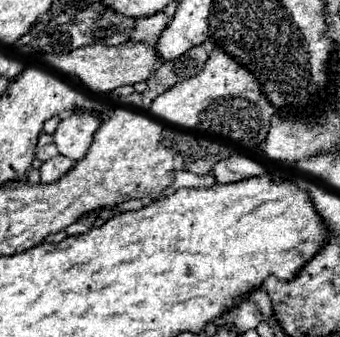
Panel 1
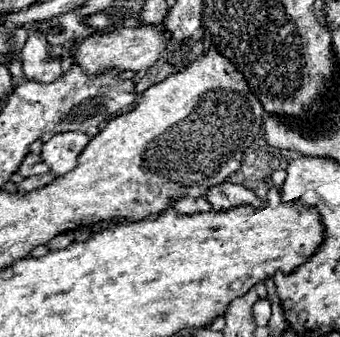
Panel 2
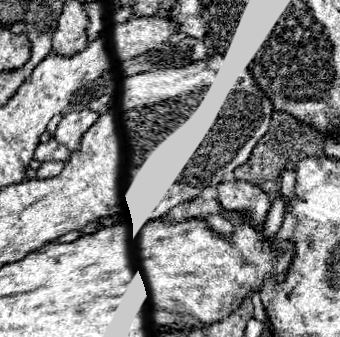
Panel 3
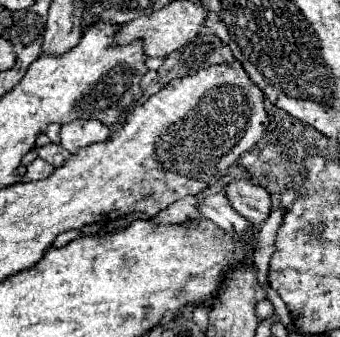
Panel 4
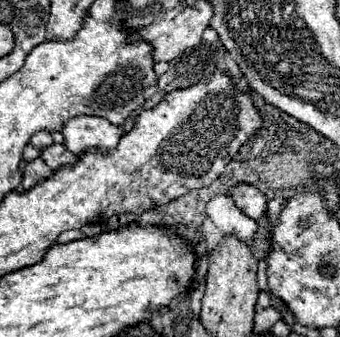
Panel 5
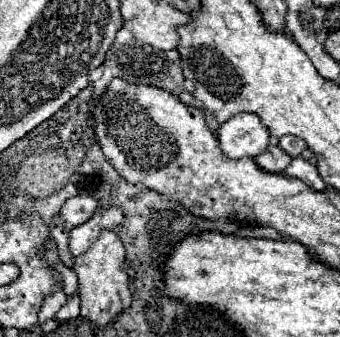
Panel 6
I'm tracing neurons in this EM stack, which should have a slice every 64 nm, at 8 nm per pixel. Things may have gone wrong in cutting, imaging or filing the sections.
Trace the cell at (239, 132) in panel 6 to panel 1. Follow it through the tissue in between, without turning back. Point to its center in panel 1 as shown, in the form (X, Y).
(75, 136)

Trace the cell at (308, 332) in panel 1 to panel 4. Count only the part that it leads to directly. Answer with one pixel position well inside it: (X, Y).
(323, 270)

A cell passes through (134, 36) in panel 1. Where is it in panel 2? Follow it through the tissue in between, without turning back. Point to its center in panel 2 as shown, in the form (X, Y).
(155, 7)

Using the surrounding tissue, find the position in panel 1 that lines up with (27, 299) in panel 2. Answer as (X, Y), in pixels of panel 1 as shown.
(46, 284)

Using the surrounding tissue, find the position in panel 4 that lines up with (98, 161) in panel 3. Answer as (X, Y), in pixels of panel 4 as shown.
(96, 175)

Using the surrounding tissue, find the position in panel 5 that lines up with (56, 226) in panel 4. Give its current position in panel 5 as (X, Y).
(58, 229)

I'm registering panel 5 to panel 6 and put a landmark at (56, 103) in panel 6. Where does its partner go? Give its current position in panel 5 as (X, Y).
(282, 102)

